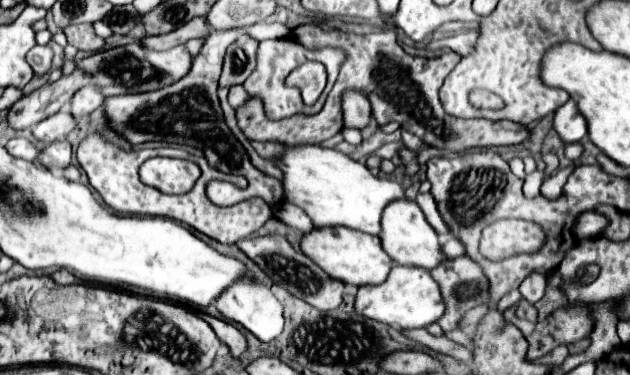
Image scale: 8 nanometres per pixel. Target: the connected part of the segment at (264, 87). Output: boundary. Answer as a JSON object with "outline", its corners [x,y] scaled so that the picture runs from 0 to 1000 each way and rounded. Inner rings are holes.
{"outline":[[[448,101],[448,107],[416,107],[413,123],[410,123],[410,144],[406,144],[406,187],[387,213],[387,240],[397,251],[397,256],[410,256],[416,272],[419,272],[419,304],[422,315],[429,320],[448,320],[448,315],[460,315],[467,304],[483,304],[483,309],[492,309],[492,304],[502,304],[511,293],[514,283],[514,267],[521,256],[521,245],[527,240],[533,208],[537,208],[537,192],[540,192],[540,176],[549,165],[549,144],[546,133],[540,128],[502,128],[502,133],[492,133],[492,128],[483,128],[473,107],[463,107],[463,101]],[[483,160],[502,160],[502,165],[511,165],[521,187],[521,224],[511,245],[511,256],[505,261],[505,272],[498,283],[486,283],[483,275],[463,275],[463,232],[456,232],[451,221],[457,192],[463,192],[470,176],[476,176]]]}

